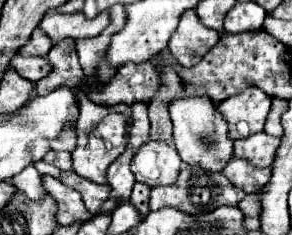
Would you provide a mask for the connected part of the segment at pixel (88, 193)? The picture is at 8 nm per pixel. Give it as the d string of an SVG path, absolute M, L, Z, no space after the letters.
M43 160L35 162L35 168L37 168L41 174L53 176L53 178L61 180L63 184L75 188L75 190L83 196L83 202L85 202L85 206L87 206L87 210L89 210L91 214L97 216L97 214L103 212L101 206L103 206L103 202L109 198L109 186L101 186L101 184L95 184L95 182L89 182L89 180L81 178L79 174L75 174L73 170L71 170L71 172L63 172L63 170L59 170L59 168L55 168L55 166L43 162Z

